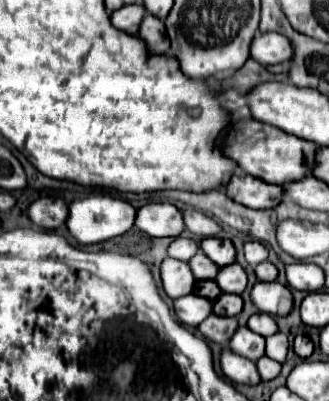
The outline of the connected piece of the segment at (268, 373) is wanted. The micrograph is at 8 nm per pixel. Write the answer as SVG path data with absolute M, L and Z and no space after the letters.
M262 356L258 362L256 362L256 368L258 368L258 374L260 374L260 378L262 380L272 380L272 378L276 378L278 374L280 374L280 364L278 362L274 362L272 358L268 358L268 356Z

